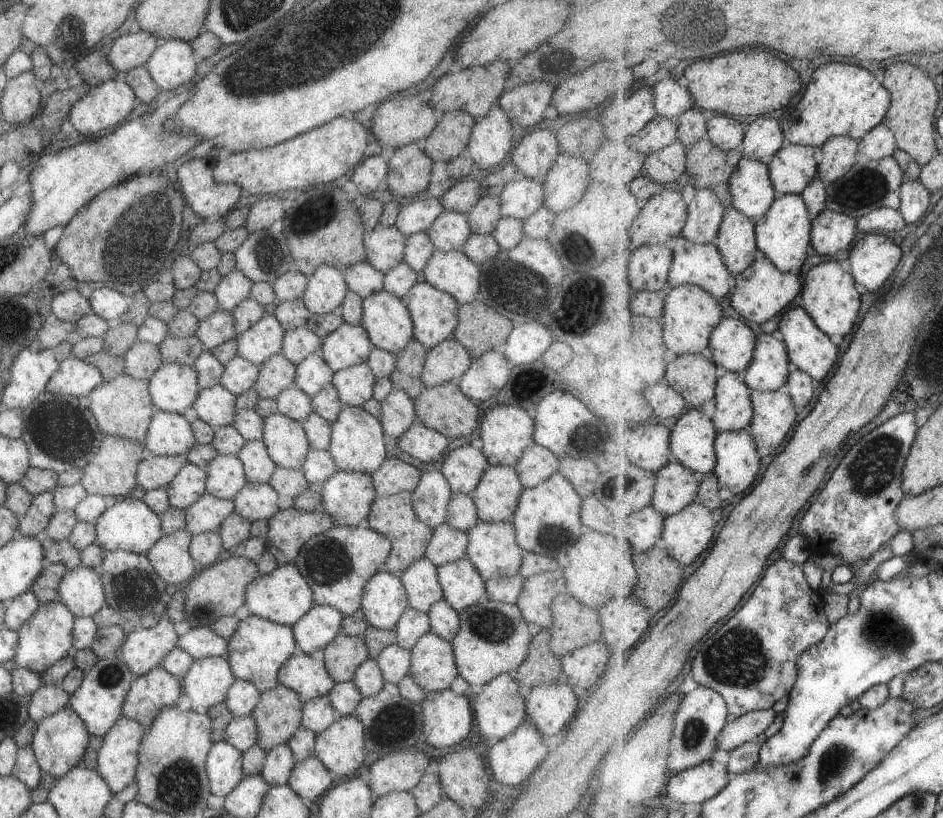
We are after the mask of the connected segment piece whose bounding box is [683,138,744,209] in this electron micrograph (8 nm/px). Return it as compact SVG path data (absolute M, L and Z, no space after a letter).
M700 140L687 151L684 183L698 189L711 189L717 193L727 209L733 206L730 180L744 157L741 149L724 151L710 142Z

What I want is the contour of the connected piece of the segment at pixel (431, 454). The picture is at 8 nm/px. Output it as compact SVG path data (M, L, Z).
M413 422L396 438L395 447L419 462L434 463L441 454L448 452L447 444L450 440L450 437L443 436L440 432L427 428L419 422Z

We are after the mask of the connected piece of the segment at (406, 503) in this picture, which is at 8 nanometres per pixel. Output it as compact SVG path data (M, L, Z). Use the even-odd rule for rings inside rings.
M399 491L392 495L375 497L367 516L368 528L390 540L390 551L381 564L382 569L398 577L401 577L411 563L424 557L424 550L432 533L432 530L415 516L410 496L409 491Z

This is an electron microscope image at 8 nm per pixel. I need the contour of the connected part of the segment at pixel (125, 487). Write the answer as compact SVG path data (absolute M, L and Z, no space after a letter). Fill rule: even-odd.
M104 435L94 457L82 468L78 483L86 494L111 495L113 498L124 498L136 484L136 468L142 459L143 444L123 439L115 435Z

